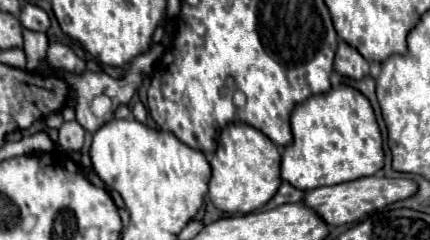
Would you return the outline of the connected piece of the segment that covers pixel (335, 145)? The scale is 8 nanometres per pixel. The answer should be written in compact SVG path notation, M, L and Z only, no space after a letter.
M340 85L336 89L330 89L324 95L308 97L304 103L296 105L296 109L292 111L290 123L292 123L294 141L282 153L282 179L298 189L310 191L322 185L338 185L338 183L354 181L360 177L374 175L384 167L382 133L380 133L374 109L366 99L366 95L362 95L354 87Z

